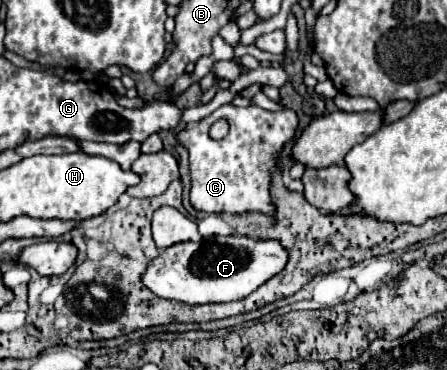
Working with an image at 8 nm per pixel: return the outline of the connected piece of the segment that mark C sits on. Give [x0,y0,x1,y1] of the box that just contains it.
[177,106,299,216]

